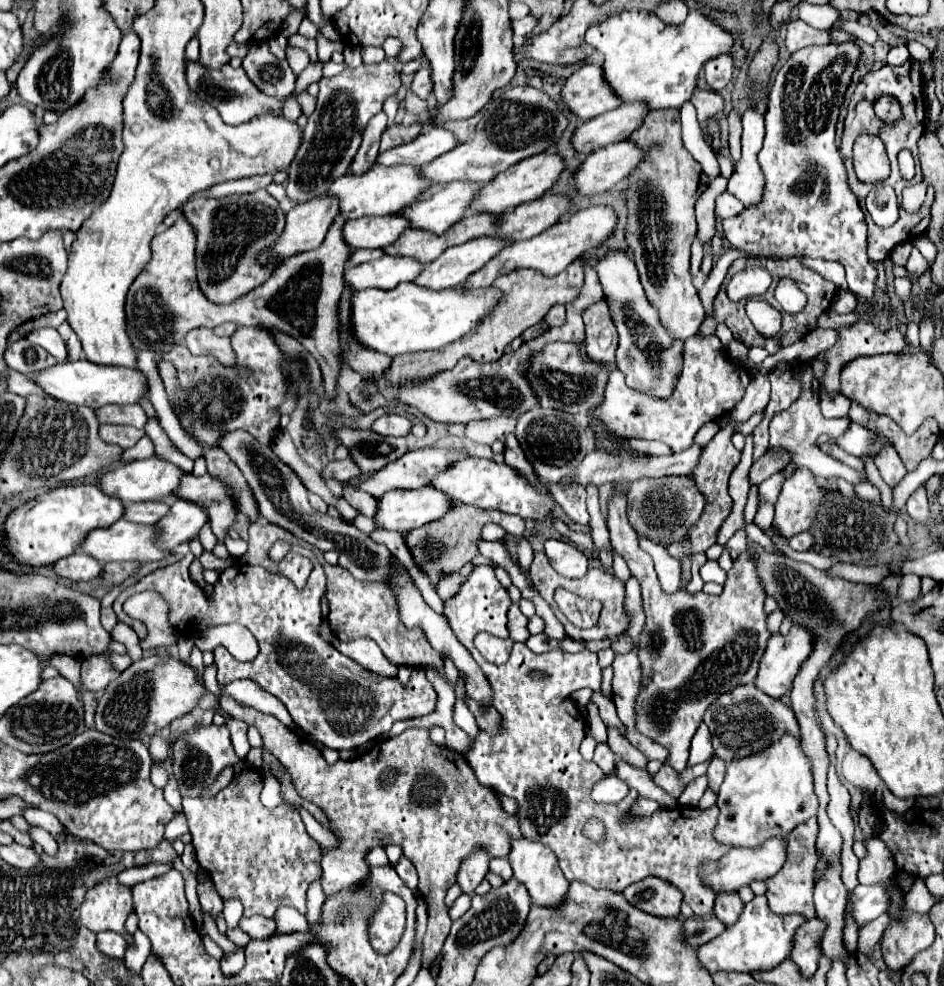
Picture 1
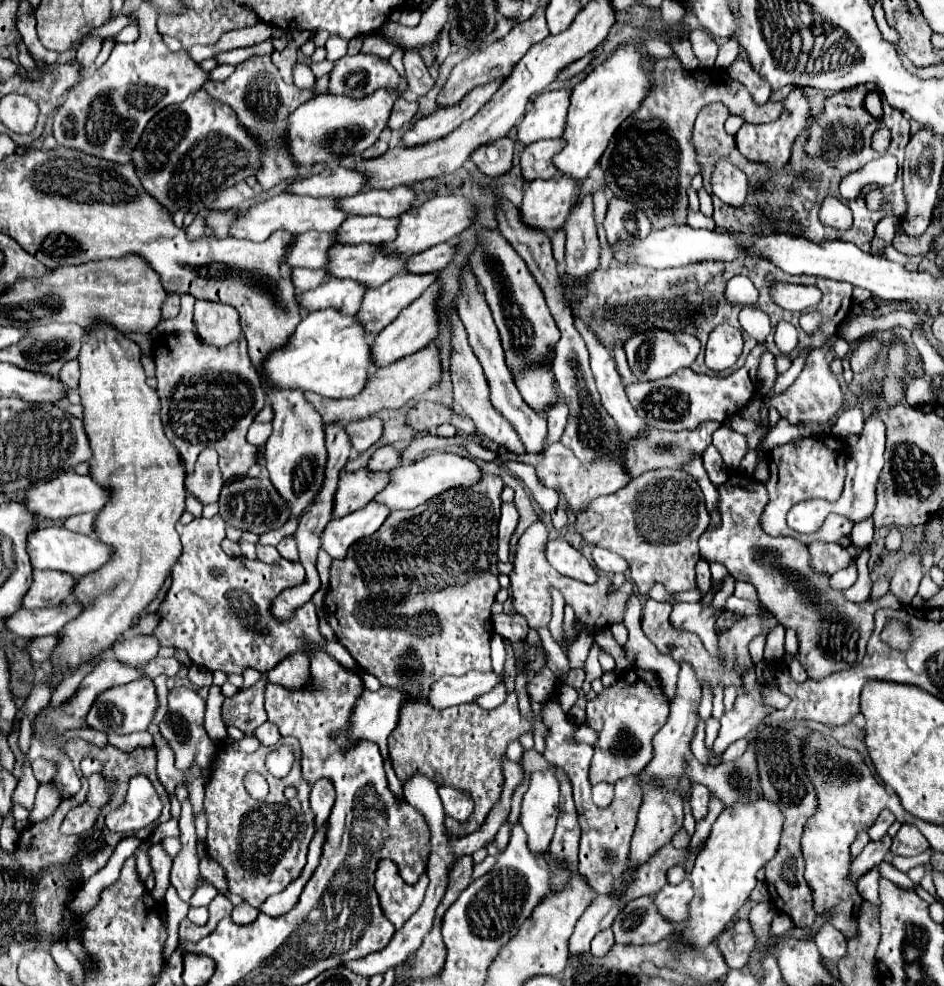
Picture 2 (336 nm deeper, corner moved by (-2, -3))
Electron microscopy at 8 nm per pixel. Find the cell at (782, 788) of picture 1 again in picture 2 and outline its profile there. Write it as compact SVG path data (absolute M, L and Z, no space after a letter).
M759 797L757 801L737 801L721 811L691 871L695 897L691 901L691 915L683 923L685 943L705 947L731 925L735 913L747 901L757 883L755 873L775 857L781 841L783 821L785 817L781 809L765 797Z

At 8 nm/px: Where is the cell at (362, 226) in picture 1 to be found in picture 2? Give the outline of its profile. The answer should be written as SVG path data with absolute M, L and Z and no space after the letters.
M301 233L289 247L287 261L291 267L319 269L329 263L329 249L337 245L333 233Z

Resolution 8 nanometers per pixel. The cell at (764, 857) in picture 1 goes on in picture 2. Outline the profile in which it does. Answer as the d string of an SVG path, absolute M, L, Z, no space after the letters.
M685 877L679 885L665 885L661 893L653 897L655 905L661 909L661 915L665 915L669 921L683 923L689 917L689 903L693 899L693 885Z

